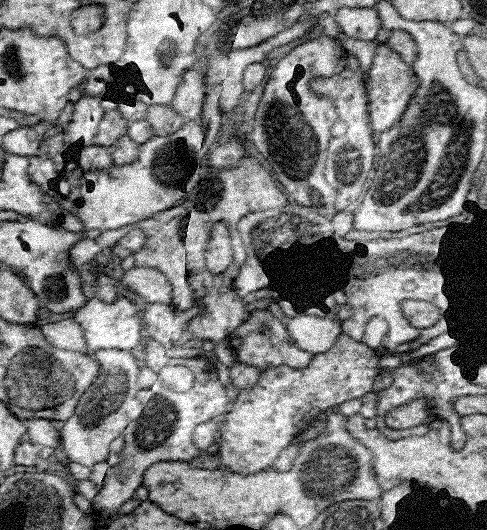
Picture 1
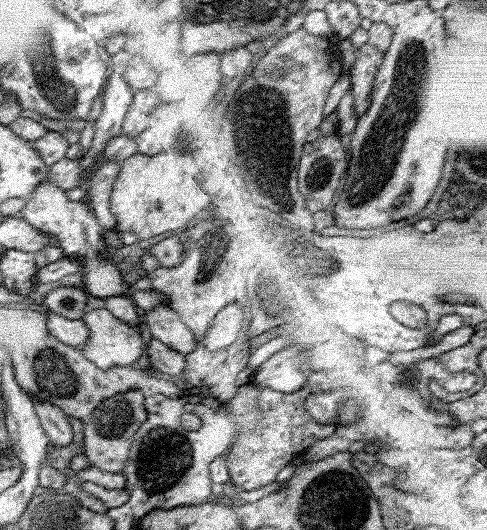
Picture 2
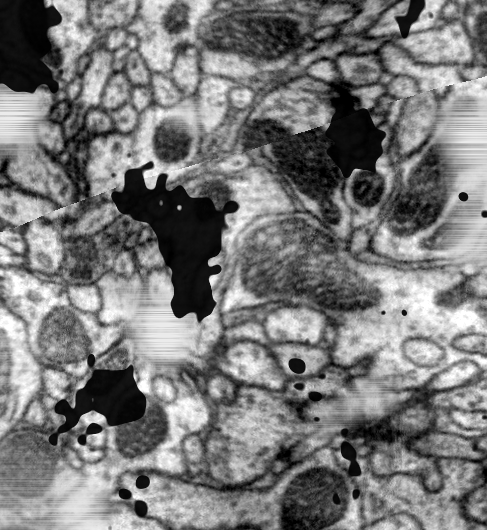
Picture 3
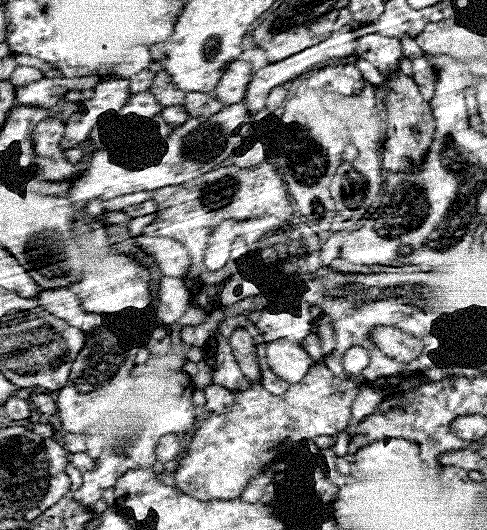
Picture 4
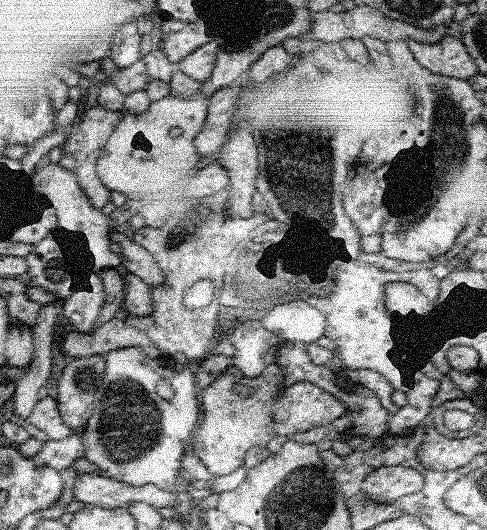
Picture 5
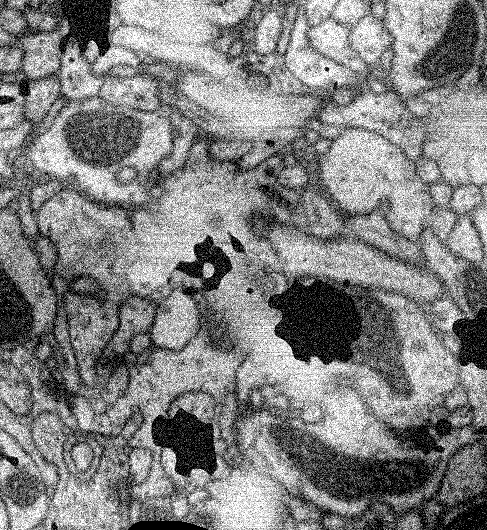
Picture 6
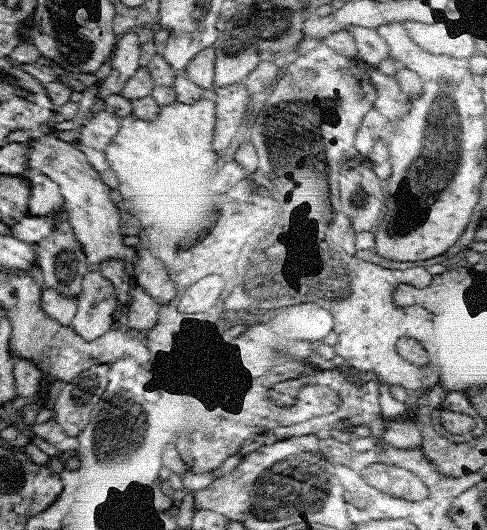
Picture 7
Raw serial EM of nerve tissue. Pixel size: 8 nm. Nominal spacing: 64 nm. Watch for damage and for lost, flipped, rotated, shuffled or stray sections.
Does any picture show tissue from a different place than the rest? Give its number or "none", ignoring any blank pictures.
none

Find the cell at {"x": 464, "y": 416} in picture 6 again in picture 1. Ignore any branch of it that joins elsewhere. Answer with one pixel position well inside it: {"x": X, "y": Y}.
{"x": 362, "y": 25}

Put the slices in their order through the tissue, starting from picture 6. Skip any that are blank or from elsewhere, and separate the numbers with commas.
6, 5, 7, 2, 3, 1, 4

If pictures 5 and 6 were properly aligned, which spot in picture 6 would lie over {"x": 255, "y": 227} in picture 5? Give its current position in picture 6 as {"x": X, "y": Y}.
{"x": 276, "y": 273}

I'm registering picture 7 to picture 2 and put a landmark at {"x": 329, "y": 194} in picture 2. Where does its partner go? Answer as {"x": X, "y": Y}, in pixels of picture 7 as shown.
{"x": 367, "y": 220}

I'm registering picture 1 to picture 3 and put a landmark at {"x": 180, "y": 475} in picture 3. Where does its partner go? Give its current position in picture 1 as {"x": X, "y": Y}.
{"x": 195, "y": 465}

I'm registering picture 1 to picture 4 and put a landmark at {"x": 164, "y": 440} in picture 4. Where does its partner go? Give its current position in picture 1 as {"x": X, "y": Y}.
{"x": 197, "y": 427}

